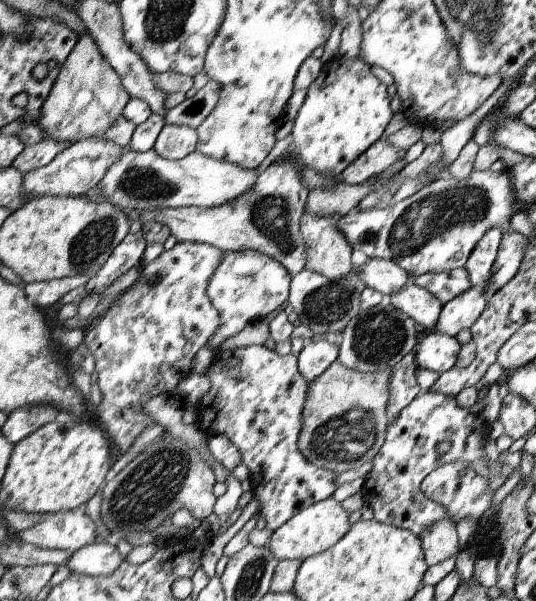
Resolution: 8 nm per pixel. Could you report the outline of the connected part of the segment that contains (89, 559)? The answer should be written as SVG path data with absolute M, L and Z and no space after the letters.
M115 542L94 543L72 552L68 565L72 574L80 573L86 576L102 576L114 573L124 561Z

